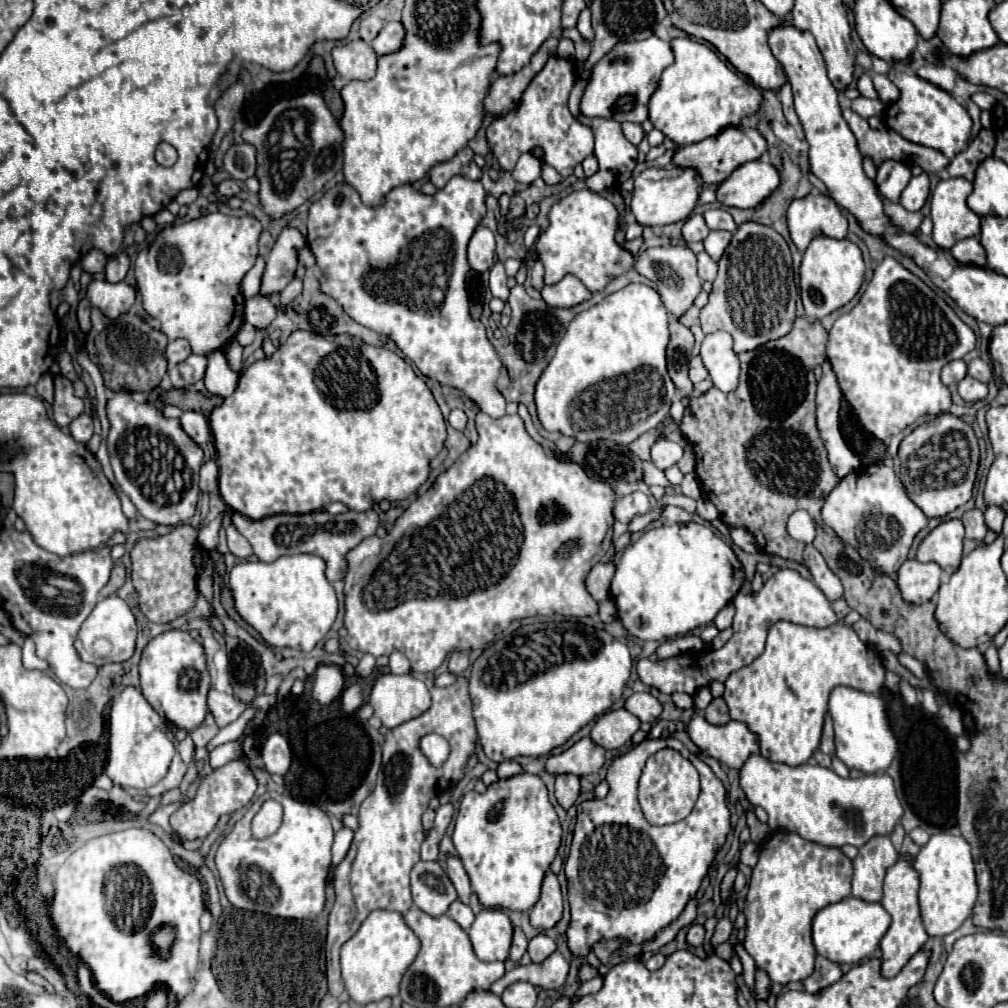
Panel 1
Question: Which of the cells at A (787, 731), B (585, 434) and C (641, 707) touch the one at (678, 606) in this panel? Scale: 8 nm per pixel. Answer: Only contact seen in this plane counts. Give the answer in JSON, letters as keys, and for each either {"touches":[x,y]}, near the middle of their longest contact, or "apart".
{"A":"apart","B":"apart","C":"apart"}

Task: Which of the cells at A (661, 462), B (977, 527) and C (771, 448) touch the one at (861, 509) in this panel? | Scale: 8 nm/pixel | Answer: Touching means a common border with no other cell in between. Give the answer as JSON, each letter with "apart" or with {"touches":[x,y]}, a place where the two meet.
{"A":"apart","B":"apart","C":{"touches":[825,499]}}

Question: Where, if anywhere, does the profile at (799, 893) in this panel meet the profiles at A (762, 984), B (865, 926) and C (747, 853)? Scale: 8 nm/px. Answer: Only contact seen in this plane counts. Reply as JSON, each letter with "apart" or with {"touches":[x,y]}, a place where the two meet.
{"A":{"touches":[765,972]},"B":{"touches":[815,915]},"C":{"touches":[757,857]}}

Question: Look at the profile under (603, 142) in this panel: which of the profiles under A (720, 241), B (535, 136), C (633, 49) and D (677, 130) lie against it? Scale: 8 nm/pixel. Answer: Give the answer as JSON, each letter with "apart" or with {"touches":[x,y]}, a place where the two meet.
{"A":"apart","B":{"touches":[592,131]},"C":{"touches":[601,118]},"D":"apart"}

